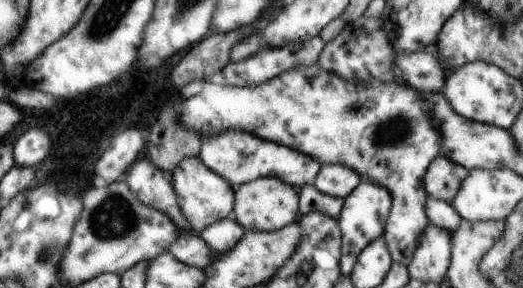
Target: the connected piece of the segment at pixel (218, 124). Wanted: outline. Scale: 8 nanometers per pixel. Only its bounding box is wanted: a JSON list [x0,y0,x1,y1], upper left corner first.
[176,64,441,267]

